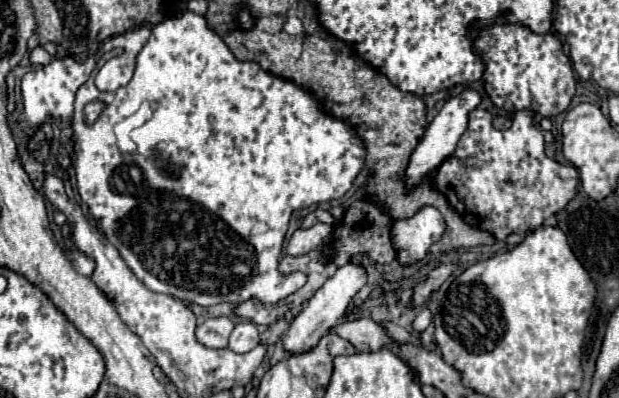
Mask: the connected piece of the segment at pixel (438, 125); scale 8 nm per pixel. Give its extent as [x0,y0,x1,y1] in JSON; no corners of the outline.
[405,90,481,186]

